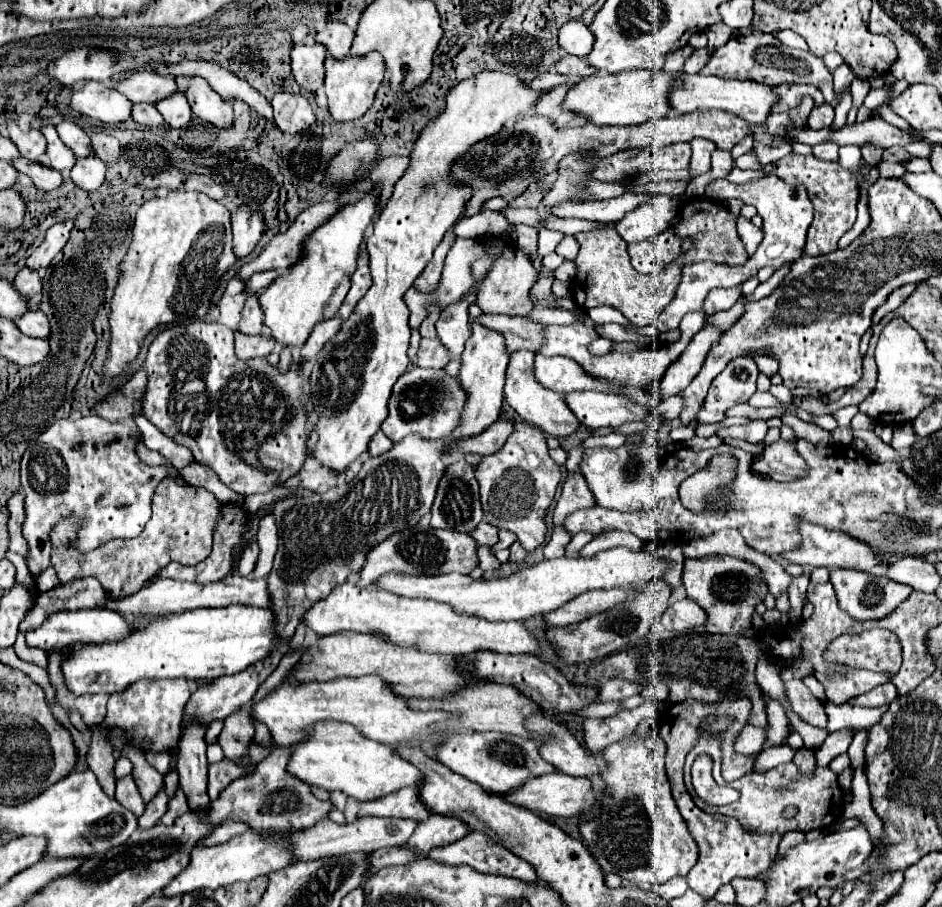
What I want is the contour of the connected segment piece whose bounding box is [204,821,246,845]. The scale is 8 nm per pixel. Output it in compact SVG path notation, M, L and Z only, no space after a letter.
M234 821L222 823L216 831L212 831L212 835L210 835L208 839L204 839L204 845L218 845L218 843L224 843L224 841L228 841L228 839L234 837L234 835L240 835L242 829L246 829L244 823L234 823Z

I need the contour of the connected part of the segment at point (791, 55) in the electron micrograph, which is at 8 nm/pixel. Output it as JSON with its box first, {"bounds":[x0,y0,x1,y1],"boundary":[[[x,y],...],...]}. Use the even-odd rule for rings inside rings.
{"bounds":[700,31,834,103],"boundary":[[[752,31],[750,35],[738,35],[730,39],[726,45],[718,47],[700,75],[714,75],[724,79],[740,79],[740,81],[758,81],[766,85],[782,85],[782,83],[810,83],[818,87],[828,103],[834,99],[832,91],[832,75],[824,67],[820,57],[814,57],[810,51],[790,49],[786,45],[774,45],[774,35],[764,35]]]}

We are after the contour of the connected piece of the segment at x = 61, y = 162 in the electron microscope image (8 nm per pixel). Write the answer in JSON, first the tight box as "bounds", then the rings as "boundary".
{"bounds":[40,125,76,171],"boundary":[[[44,125],[40,131],[48,139],[46,155],[50,159],[50,167],[56,171],[70,171],[76,163],[76,157],[72,155],[72,151],[68,151],[68,147],[64,147],[64,143],[60,143],[60,137],[58,137],[54,125]]]}

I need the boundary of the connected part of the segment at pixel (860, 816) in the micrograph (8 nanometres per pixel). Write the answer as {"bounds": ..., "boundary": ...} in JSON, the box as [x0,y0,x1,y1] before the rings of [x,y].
{"bounds":[844,767,884,839],"boundary":[[[865,767],[862,773],[854,773],[851,792],[853,799],[844,808],[844,818],[858,819],[860,825],[868,827],[868,831],[870,831],[870,835],[872,835],[874,839],[880,839],[880,837],[884,835],[884,827],[882,827],[882,821],[878,819],[878,815],[874,813],[871,805],[871,795]]]}

